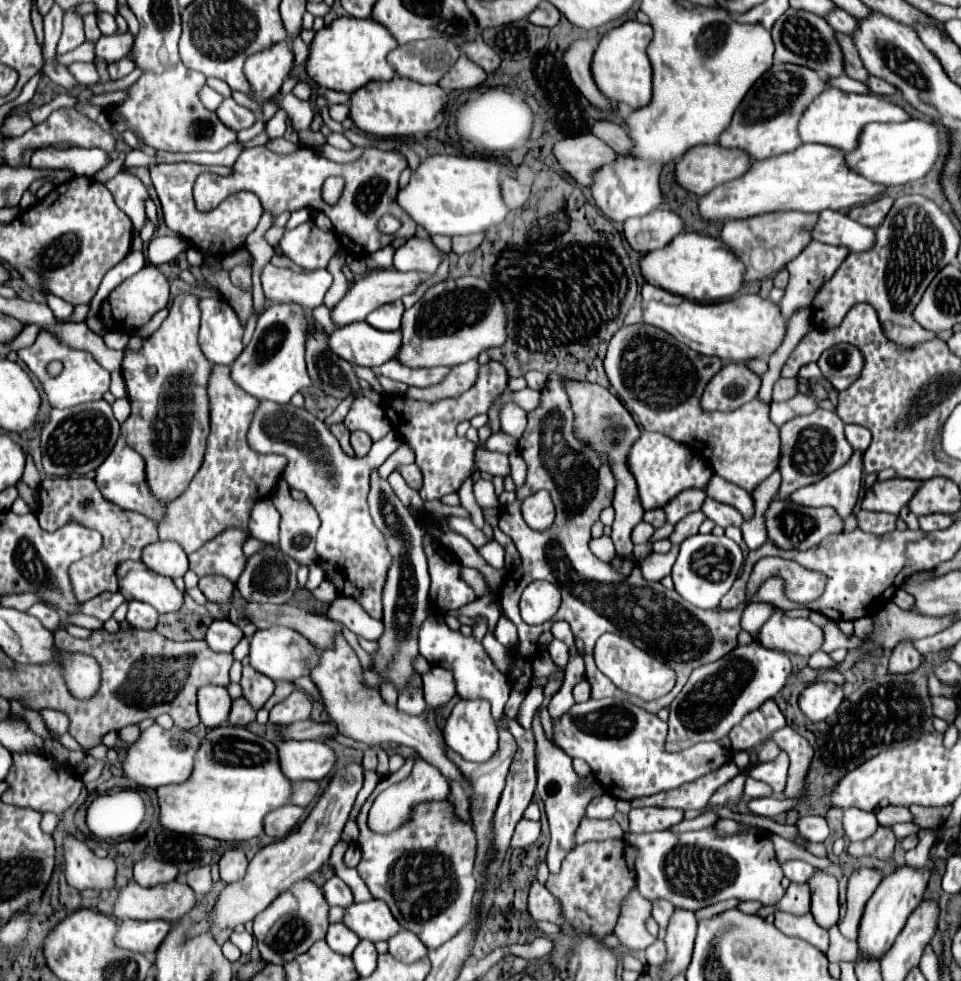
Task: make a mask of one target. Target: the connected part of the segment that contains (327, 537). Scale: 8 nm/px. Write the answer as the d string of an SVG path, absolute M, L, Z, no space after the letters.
M259 401L247 433L247 443L257 453L283 455L287 459L283 469L285 481L289 487L303 491L307 499L311 499L321 519L321 529L317 533L317 555L319 565L325 571L325 579L335 585L339 597L353 597L373 619L381 621L381 597L387 571L391 567L391 553L383 533L373 525L367 511L367 487L371 467L383 465L383 461L399 447L399 435L395 435L395 431L387 433L373 445L367 459L355 459L341 449L327 425L307 409L299 409L291 403L279 405Z

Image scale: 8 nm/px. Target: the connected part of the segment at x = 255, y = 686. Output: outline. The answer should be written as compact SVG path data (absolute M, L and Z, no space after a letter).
M245 665L243 677L241 677L241 687L243 687L243 695L247 697L247 701L255 709L261 709L265 705L265 701L273 695L275 683L267 675L255 671L251 665Z

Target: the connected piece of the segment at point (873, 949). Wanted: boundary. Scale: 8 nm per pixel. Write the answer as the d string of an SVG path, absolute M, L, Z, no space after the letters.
M901 865L901 867L893 869L887 877L883 877L879 887L871 895L871 899L867 901L865 913L861 917L859 939L857 939L859 955L871 957L871 959L881 959L881 955L889 951L895 937L905 927L905 921L911 915L911 911L923 901L923 893L927 889L931 873L933 873L933 869L929 869L929 867L919 867L917 869L917 867Z

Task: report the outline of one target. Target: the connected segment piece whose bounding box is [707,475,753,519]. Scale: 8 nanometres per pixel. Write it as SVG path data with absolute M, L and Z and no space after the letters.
M713 475L707 483L707 497L711 499L717 499L721 503L729 503L733 507L737 507L745 519L749 519L753 515L753 499L747 491L743 491L743 487L719 477L719 475Z

